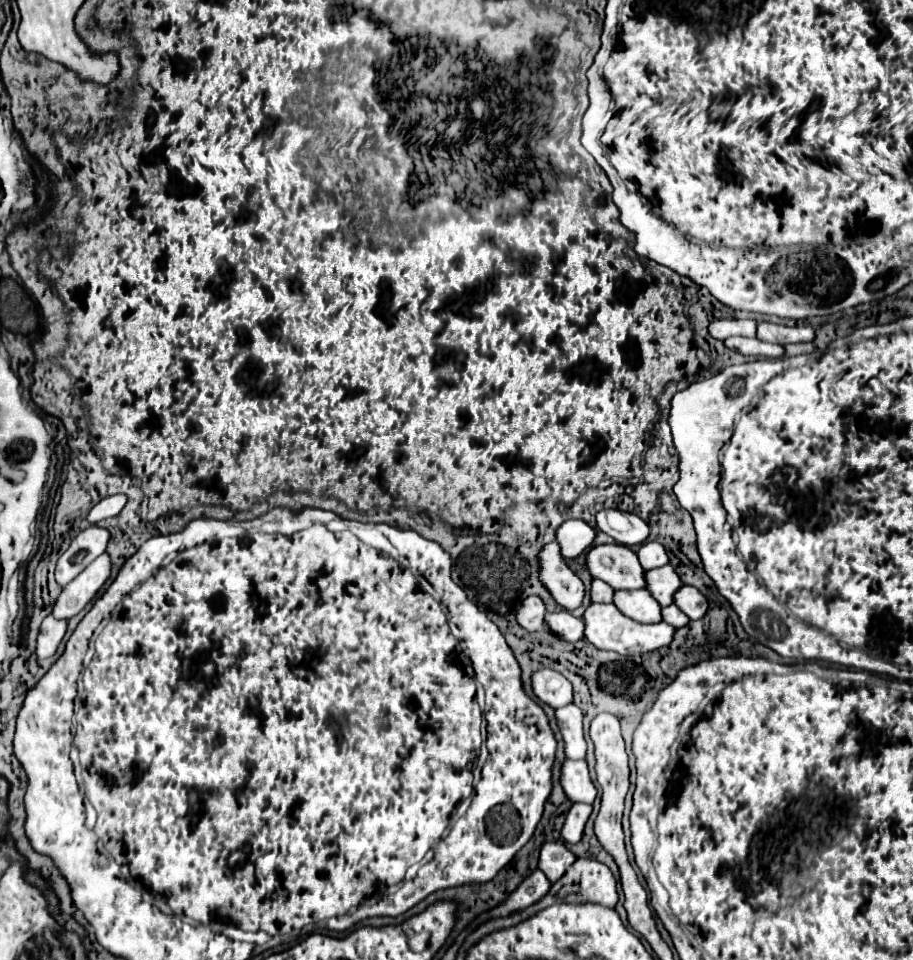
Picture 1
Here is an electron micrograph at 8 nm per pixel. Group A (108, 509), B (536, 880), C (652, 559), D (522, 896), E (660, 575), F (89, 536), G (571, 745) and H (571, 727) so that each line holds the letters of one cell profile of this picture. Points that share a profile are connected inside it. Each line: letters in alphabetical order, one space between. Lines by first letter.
A
B D
C
E
F
G H

